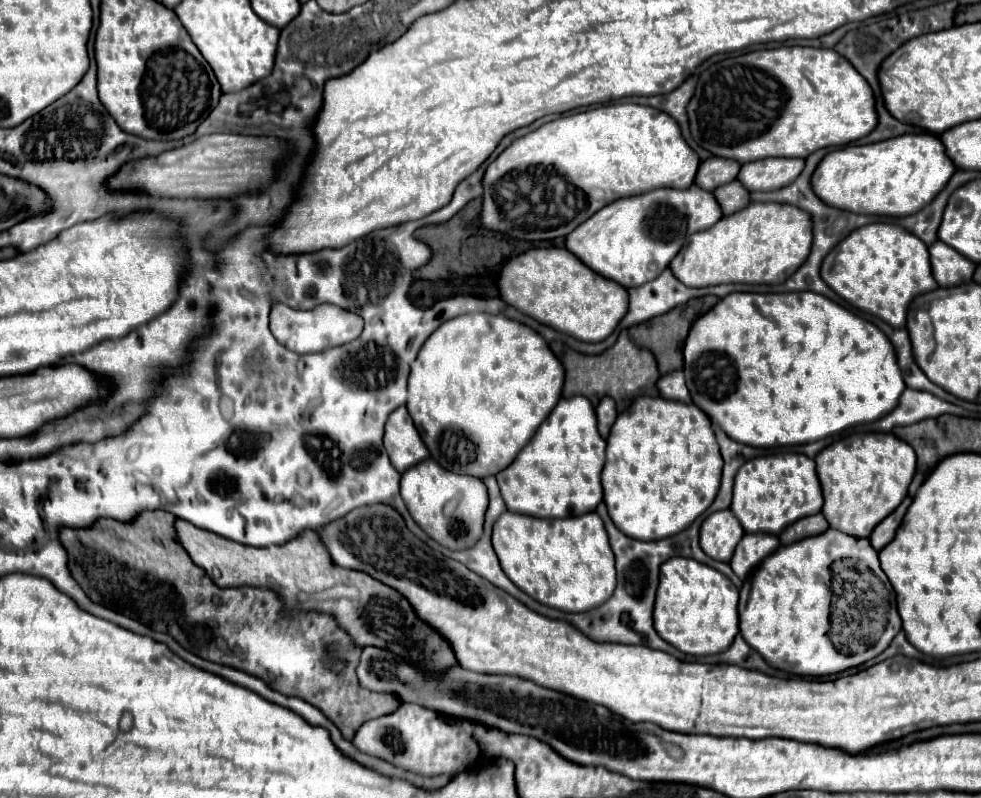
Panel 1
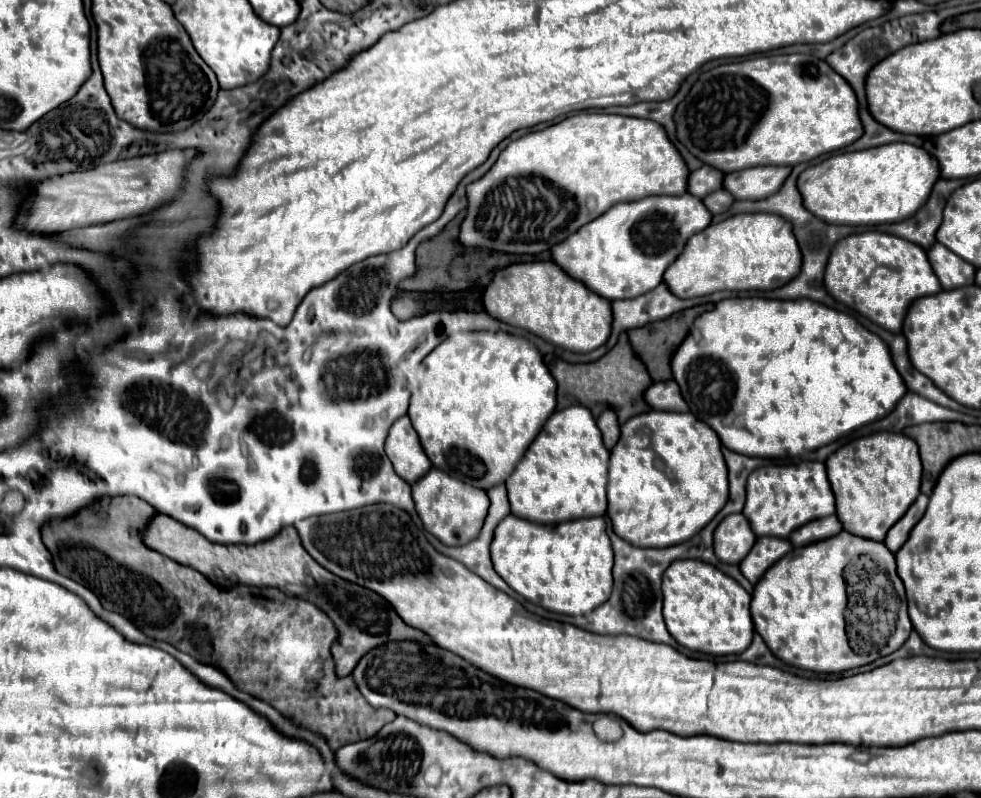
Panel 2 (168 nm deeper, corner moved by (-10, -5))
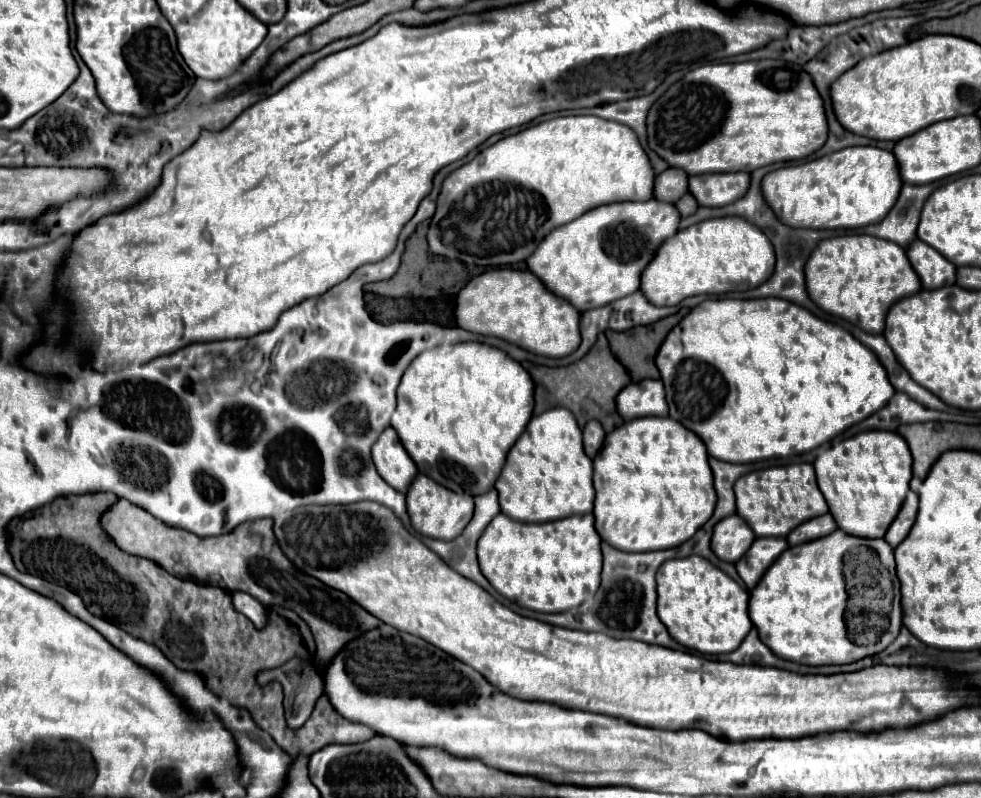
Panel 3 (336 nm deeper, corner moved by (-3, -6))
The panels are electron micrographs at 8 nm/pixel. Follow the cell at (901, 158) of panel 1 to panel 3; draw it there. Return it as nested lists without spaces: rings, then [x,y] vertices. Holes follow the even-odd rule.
[[[874,146],[844,148],[798,166],[784,166],[762,180],[766,202],[784,224],[816,230],[878,224],[896,204],[900,190],[902,176],[896,156]]]

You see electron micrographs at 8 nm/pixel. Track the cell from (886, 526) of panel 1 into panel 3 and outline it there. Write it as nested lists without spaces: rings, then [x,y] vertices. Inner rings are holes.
[[[908,492],[908,498],[904,500],[902,510],[898,512],[896,520],[890,524],[890,528],[888,528],[886,536],[884,536],[884,540],[886,540],[892,548],[896,548],[896,546],[908,536],[908,532],[910,532],[914,520],[916,520],[916,512],[918,512],[918,494]]]

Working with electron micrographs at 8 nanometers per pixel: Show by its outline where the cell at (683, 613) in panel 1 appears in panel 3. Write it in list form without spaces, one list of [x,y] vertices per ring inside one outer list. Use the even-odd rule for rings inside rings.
[[[688,556],[680,560],[668,560],[656,572],[656,590],[658,590],[658,618],[668,628],[668,634],[682,646],[698,650],[702,654],[728,654],[734,652],[746,634],[752,630],[748,618],[748,592],[740,588],[728,574],[718,570],[714,564],[700,556]]]

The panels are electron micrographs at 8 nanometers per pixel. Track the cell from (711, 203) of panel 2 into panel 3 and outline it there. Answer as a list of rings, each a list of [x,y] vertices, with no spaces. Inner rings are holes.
[[[686,194],[682,196],[682,200],[676,202],[676,208],[680,208],[682,216],[692,216],[698,210],[698,200],[692,194]]]

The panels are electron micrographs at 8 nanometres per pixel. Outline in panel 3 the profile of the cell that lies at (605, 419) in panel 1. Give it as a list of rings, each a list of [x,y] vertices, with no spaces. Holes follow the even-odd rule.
[[[588,420],[586,428],[584,428],[584,450],[590,458],[594,458],[600,452],[604,438],[606,438],[606,432],[604,432],[602,424],[598,420]]]

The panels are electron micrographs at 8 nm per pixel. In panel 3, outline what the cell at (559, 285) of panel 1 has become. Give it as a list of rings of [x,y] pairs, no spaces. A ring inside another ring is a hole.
[[[490,268],[472,278],[456,300],[456,324],[464,330],[504,338],[528,352],[562,358],[572,354],[580,342],[580,312],[566,298],[550,292],[530,270]]]

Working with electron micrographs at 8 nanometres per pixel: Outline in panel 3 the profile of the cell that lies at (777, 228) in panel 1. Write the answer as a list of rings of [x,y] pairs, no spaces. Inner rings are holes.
[[[738,216],[712,218],[702,224],[678,230],[676,236],[658,248],[650,268],[642,274],[642,292],[648,300],[662,306],[676,306],[696,294],[744,292],[766,282],[774,272],[776,256],[768,236],[748,220]]]

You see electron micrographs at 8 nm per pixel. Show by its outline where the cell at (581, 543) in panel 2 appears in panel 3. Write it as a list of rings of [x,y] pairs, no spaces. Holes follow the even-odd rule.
[[[498,514],[478,540],[480,570],[508,600],[536,612],[566,612],[594,596],[600,584],[602,552],[594,516],[568,516],[544,524],[524,524]]]

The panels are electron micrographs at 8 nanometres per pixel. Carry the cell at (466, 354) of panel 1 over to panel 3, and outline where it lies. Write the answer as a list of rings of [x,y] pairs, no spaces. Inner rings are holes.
[[[482,342],[440,344],[412,360],[398,386],[398,408],[390,420],[406,452],[418,466],[420,474],[438,480],[438,484],[478,496],[488,492],[506,460],[508,450],[516,444],[534,412],[534,382],[530,374],[504,350]]]

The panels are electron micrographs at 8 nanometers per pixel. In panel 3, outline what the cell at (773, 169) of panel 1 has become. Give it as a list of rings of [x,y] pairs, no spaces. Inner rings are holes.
[[[750,172],[690,176],[690,192],[700,206],[726,206],[740,200],[750,188]]]

